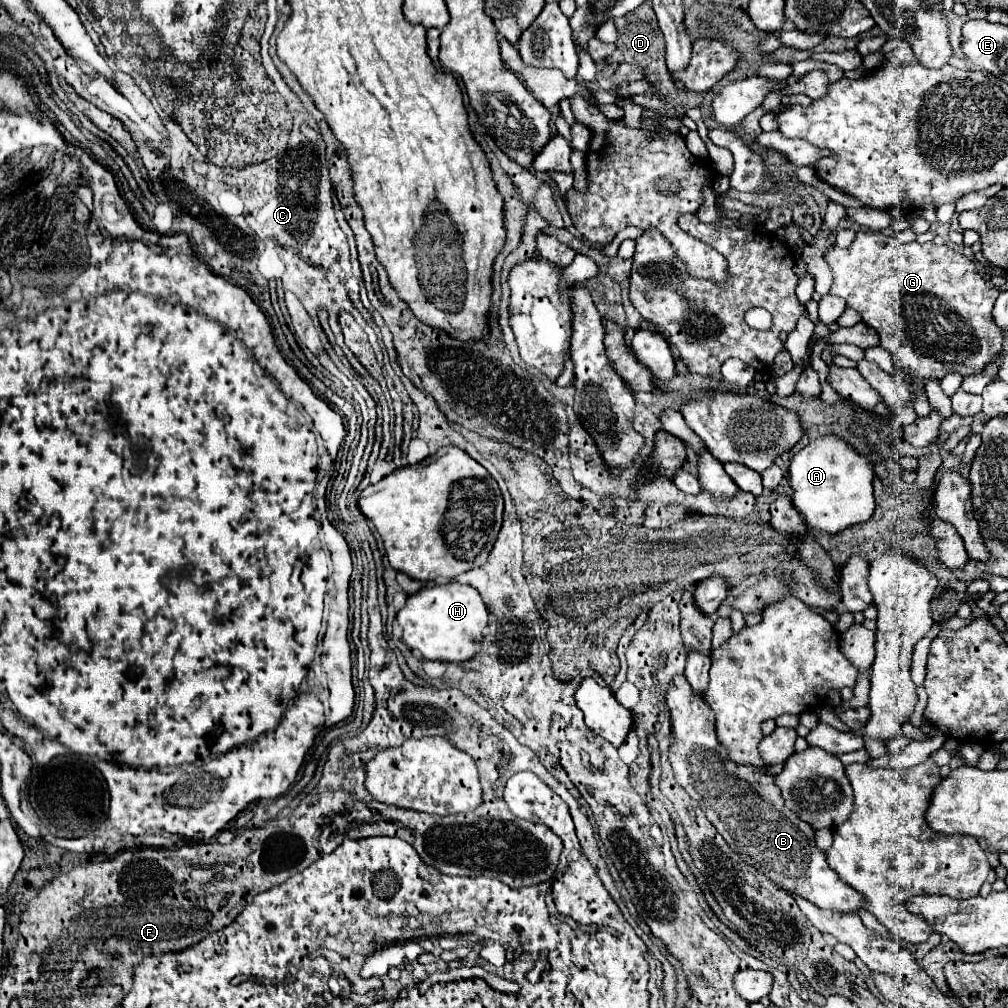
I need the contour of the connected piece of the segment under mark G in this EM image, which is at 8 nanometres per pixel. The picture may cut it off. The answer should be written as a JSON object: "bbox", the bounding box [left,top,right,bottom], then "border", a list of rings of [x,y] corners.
{"bbox":[825,230,1003,382],"border":[[[869,230],[857,232],[849,248],[829,246],[825,260],[833,272],[831,294],[845,298],[847,306],[855,308],[863,316],[863,322],[877,330],[881,346],[893,356],[895,368],[901,366],[923,382],[929,378],[943,378],[947,372],[959,372],[961,376],[975,374],[983,370],[1003,346],[1003,334],[991,316],[999,290],[979,274],[971,258],[951,246],[935,246],[933,242],[901,244],[893,236]]]}

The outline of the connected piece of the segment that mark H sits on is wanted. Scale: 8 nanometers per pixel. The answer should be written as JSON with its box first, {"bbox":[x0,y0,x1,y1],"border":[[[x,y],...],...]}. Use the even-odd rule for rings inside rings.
{"bbox":[397,582,487,662],"border":[[[449,582],[425,586],[417,594],[407,598],[407,604],[397,614],[397,622],[403,628],[403,642],[425,660],[465,662],[481,650],[481,630],[487,626],[487,606],[481,594],[467,584]],[[431,630],[437,630],[437,638]]]}

